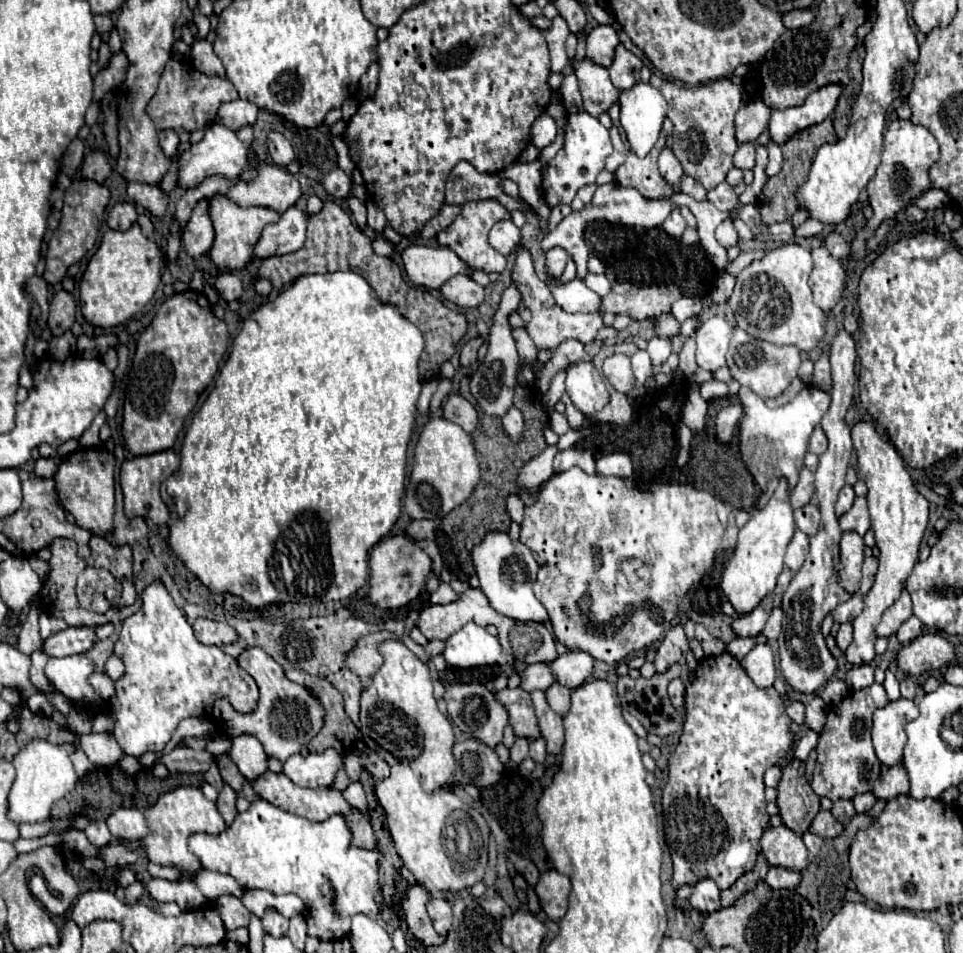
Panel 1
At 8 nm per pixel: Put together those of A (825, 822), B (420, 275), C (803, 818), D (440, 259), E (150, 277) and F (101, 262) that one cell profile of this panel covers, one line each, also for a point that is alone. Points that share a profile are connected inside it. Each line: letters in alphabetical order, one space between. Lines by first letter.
A
B D
C
E F

